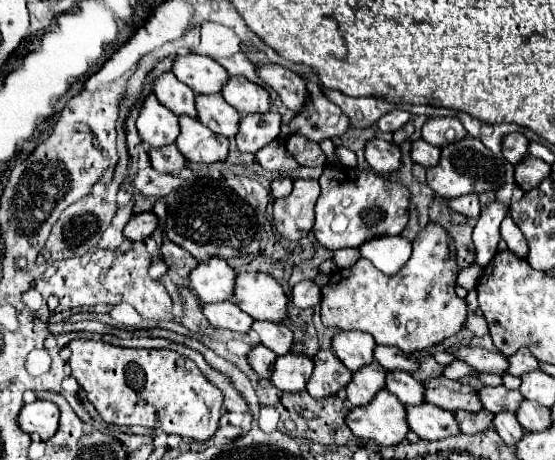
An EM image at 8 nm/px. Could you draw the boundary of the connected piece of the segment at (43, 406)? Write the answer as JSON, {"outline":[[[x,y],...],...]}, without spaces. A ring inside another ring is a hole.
{"outline":[[[33,401],[29,405],[23,405],[17,423],[21,431],[39,435],[41,441],[47,441],[59,427],[59,409],[51,401]]]}

